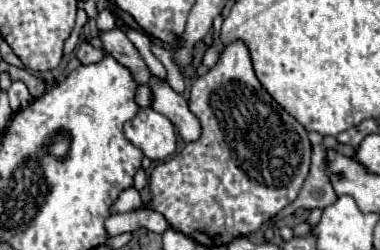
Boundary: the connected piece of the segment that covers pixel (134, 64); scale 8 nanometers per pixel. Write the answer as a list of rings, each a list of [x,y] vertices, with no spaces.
[[[113,28],[113,30],[107,30],[107,32],[99,32],[99,38],[103,42],[103,50],[109,52],[111,56],[115,56],[123,66],[127,66],[133,72],[133,76],[139,84],[149,82],[151,72],[149,72],[147,64],[143,62],[141,54],[137,52],[137,48],[129,42],[129,38],[125,36],[123,30]]]

